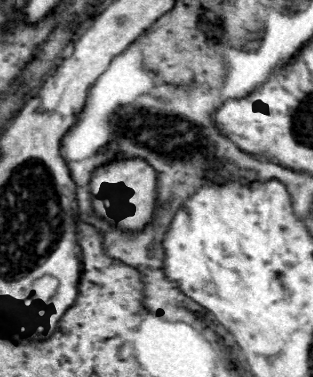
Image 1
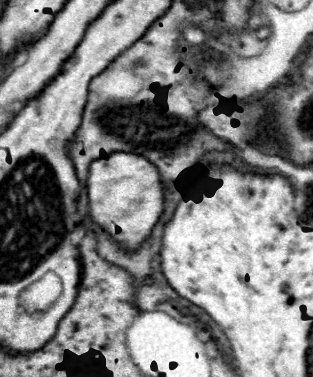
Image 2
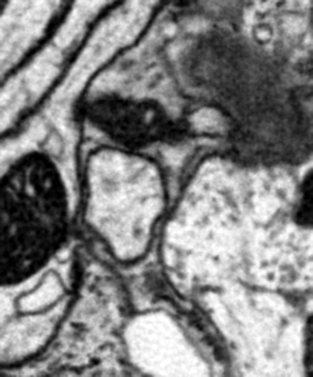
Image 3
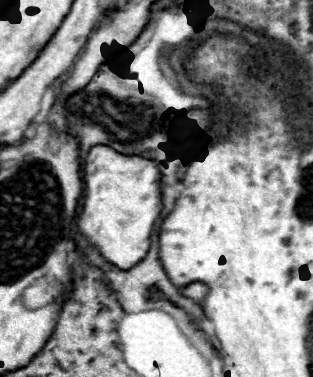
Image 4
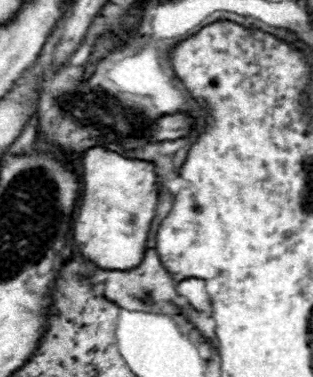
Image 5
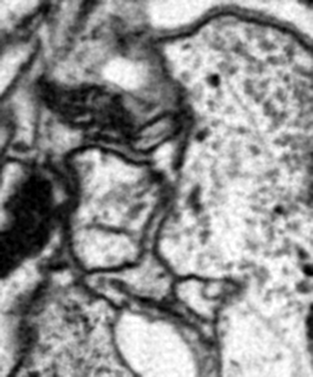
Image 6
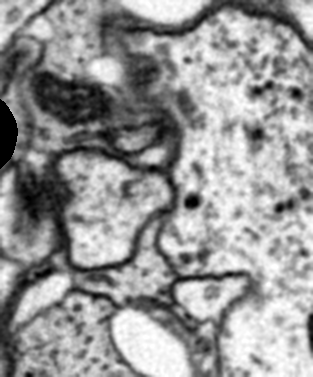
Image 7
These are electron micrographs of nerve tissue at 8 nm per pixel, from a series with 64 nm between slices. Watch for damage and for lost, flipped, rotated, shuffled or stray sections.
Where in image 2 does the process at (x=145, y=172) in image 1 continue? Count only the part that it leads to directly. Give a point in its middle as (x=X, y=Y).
(x=124, y=192)

